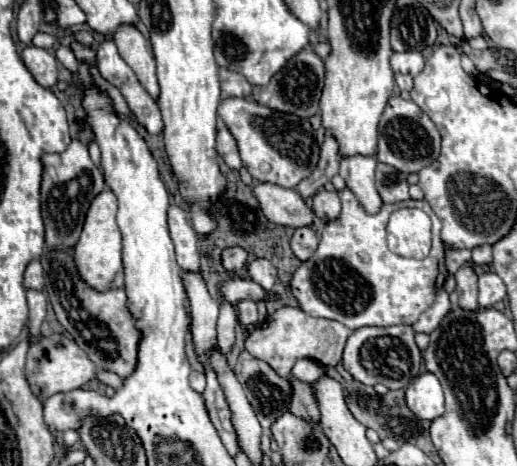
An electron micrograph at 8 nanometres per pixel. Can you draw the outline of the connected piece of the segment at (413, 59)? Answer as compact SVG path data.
M394 52L390 58L390 66L394 72L416 76L424 68L424 56L420 52Z

